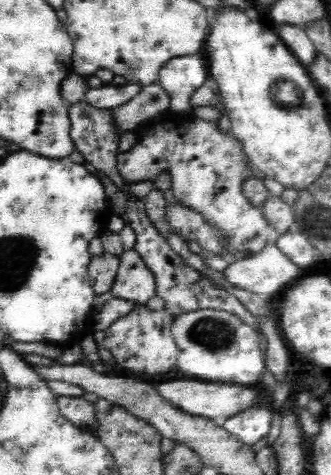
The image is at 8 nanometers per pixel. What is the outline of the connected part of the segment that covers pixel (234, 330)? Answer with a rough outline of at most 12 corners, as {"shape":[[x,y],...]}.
{"shape":[[225,310],[174,318],[186,379],[254,384],[256,330]]}

